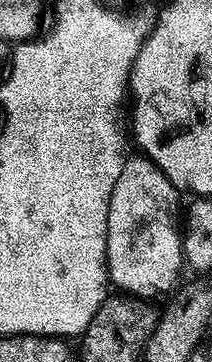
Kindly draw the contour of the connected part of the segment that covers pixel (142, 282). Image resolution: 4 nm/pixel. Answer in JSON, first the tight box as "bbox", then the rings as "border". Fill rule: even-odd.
{"bbox":[106,155,184,297],"border":[[[141,155],[131,156],[120,171],[120,179],[116,179],[116,187],[112,189],[112,199],[108,203],[108,239],[106,240],[106,271],[108,281],[123,294],[131,293],[134,297],[162,297],[173,294],[179,288],[178,276],[184,270],[182,255],[183,226],[180,218],[184,213],[183,194],[156,167]]]}

